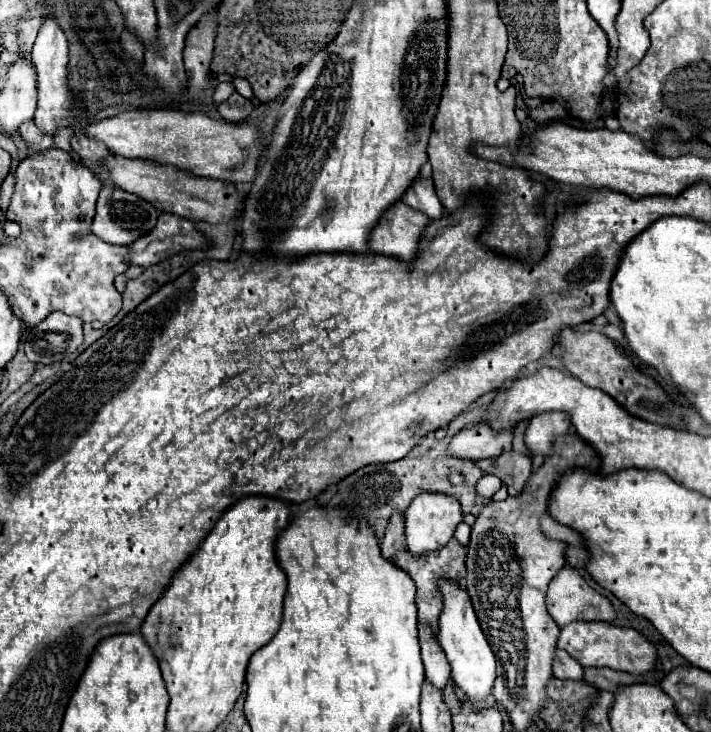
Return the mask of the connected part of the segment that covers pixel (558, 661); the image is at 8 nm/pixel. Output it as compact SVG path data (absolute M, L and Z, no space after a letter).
M556 649L552 671L554 671L552 675L558 679L582 679L580 663L576 663L576 659L572 659L566 651L560 649Z

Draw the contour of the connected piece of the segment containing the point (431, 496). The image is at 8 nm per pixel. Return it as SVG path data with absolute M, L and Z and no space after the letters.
M420 493L412 505L406 509L406 545L408 551L414 555L422 555L428 551L436 551L448 543L448 539L454 535L456 525L462 521L464 513L456 497L452 495L440 495L440 493Z

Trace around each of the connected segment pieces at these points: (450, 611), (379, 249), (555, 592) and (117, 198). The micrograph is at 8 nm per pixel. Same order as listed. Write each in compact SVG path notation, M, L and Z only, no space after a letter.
M440 579L438 589L442 593L442 605L444 605L438 619L438 643L450 661L452 679L458 687L464 689L472 705L488 707L492 697L492 683L496 679L496 659L478 623L472 601L468 599L468 591L464 585L452 583L448 579Z
M398 201L374 225L370 231L370 251L382 255L394 255L410 263L416 255L420 235L430 223L426 215L410 209L406 203Z
M564 567L552 581L548 587L548 595L546 595L546 609L552 615L552 619L564 627L572 621L614 621L616 611L610 605L610 601L600 595L598 591L594 591L580 575L576 569L572 567Z
M102 187L98 203L96 203L96 215L94 215L90 231L94 235L98 235L100 239L104 239L106 243L130 245L140 235L146 235L148 231L152 231L156 221L158 221L158 211L154 209L154 205L144 201L142 197L126 193L126 191L118 189L118 187Z

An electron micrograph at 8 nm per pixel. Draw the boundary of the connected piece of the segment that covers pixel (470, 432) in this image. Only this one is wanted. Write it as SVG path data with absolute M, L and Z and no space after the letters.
M486 423L472 425L468 429L462 429L450 443L448 451L456 457L466 459L486 459L486 457L498 457L504 451L512 449L514 435L512 431L492 431Z

